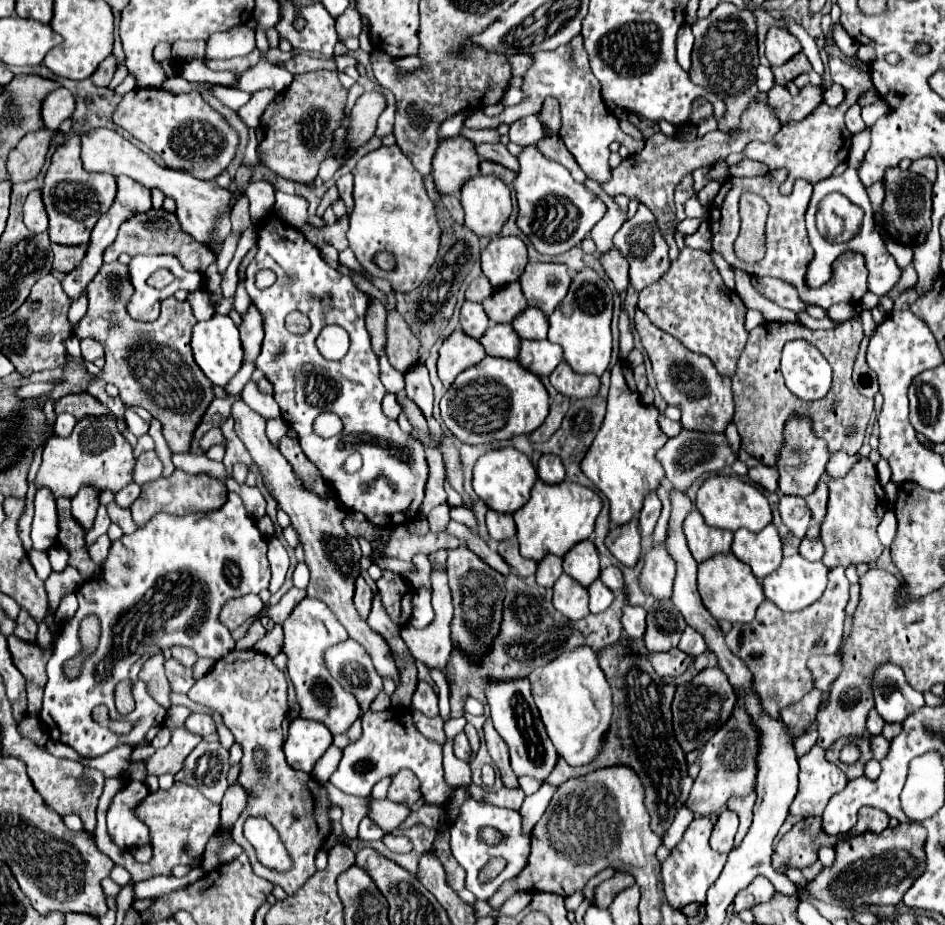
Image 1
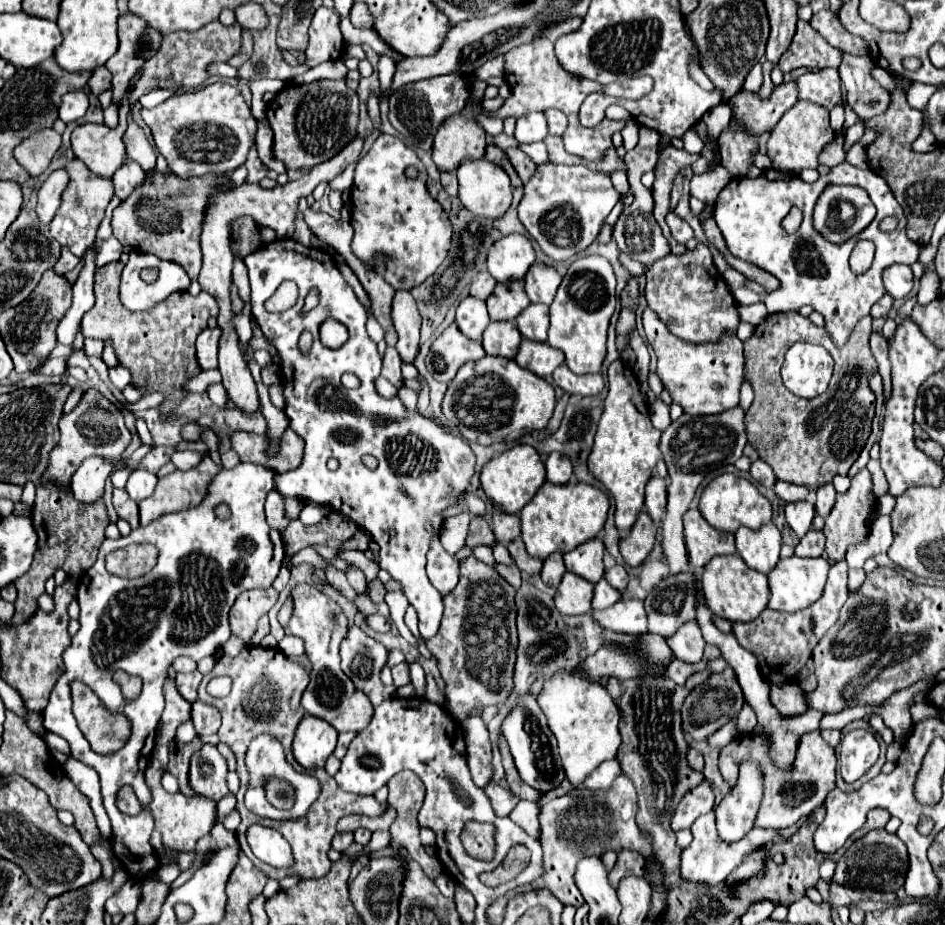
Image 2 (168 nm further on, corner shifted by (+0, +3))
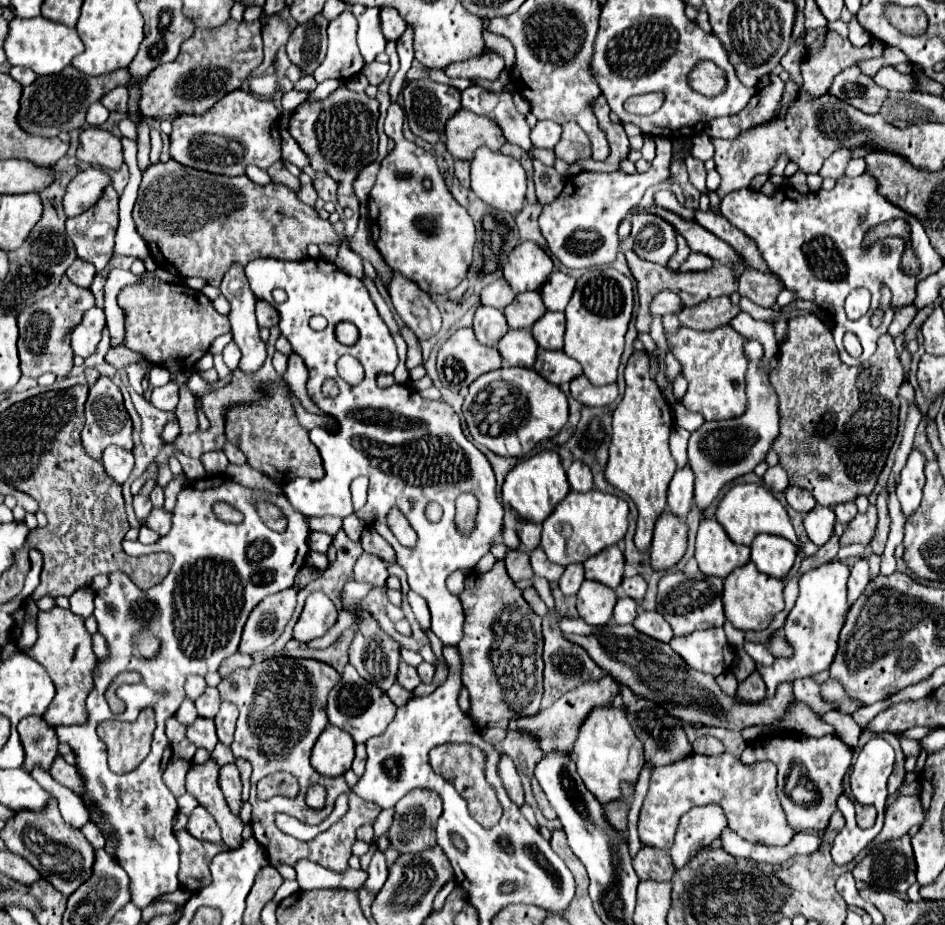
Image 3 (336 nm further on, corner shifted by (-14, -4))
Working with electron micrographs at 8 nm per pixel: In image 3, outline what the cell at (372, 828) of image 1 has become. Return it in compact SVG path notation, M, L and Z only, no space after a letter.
M378 850L368 866L368 878L364 882L364 888L370 892L370 894L378 894L380 888L384 886L386 878L388 878L388 866L386 866L386 858L384 854Z

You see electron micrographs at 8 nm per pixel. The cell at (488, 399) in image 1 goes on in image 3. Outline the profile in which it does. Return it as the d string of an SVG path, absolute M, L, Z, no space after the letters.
M498 368L470 384L462 414L474 442L498 456L526 456L540 440L556 436L568 422L566 394L530 368Z

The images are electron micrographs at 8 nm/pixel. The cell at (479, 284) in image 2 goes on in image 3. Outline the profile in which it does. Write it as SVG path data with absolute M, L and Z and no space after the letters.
M500 278L500 280L496 280L494 284L490 284L490 286L486 286L482 290L482 304L498 308L498 310L504 310L514 300L514 296L516 294L508 286L508 282L504 278Z

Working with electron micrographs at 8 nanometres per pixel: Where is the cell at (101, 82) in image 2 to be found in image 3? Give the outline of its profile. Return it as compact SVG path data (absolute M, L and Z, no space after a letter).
M120 86L120 88L114 88L112 92L108 92L100 102L108 108L108 110L116 110L116 112L122 112L122 114L128 114L130 112L130 106L128 106L128 100L130 100L130 94L128 94L128 88Z

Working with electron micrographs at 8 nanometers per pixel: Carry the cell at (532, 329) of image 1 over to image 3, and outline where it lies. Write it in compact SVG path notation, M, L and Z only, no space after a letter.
M546 312L534 326L532 334L538 340L538 346L544 350L562 350L564 338L564 314Z

